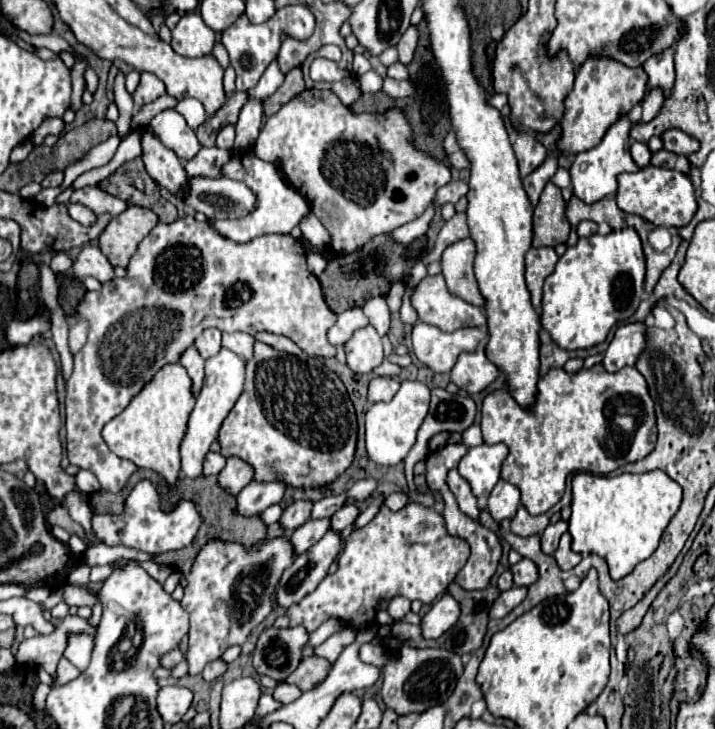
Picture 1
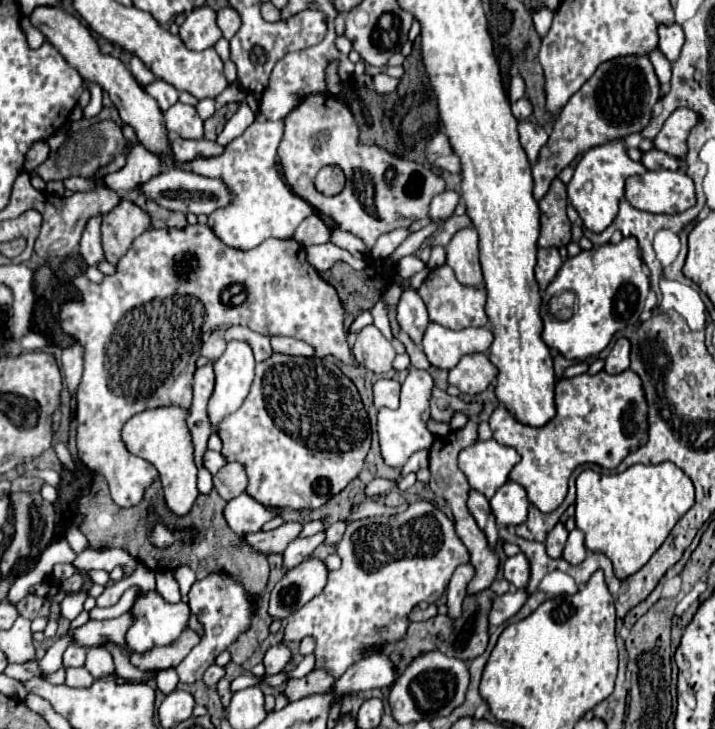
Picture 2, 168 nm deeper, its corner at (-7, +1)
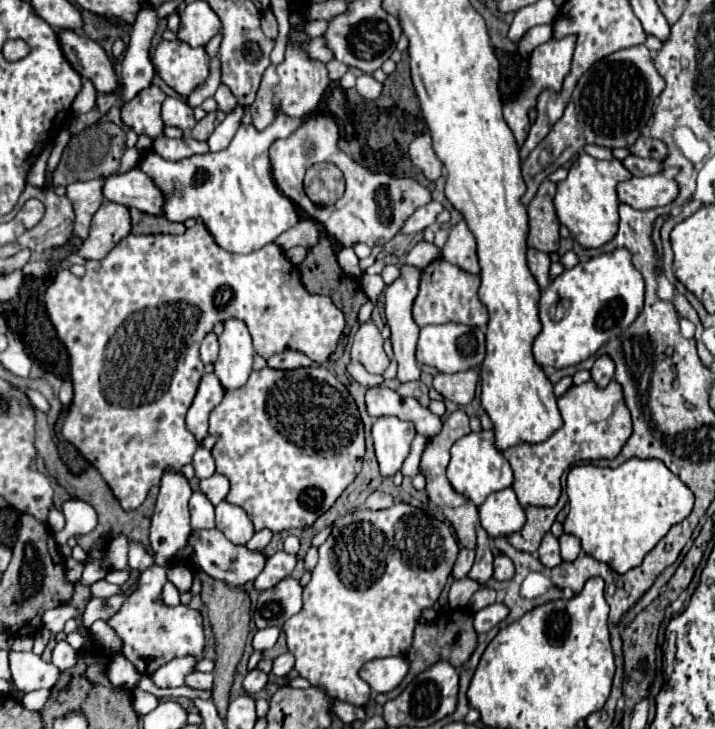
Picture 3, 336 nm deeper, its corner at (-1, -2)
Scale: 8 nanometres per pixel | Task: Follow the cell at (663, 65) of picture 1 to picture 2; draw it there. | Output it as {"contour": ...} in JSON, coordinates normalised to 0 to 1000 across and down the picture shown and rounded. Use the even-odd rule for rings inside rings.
{"contour":[[[944,30],[944,33],[922,33],[919,38],[922,44],[922,66],[924,71],[936,80],[936,85],[947,82],[952,63],[955,63],[955,38]]]}

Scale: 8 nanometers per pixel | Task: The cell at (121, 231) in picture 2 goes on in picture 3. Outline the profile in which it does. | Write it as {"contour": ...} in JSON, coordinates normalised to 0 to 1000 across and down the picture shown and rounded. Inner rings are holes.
{"contour":[[[147,276],[141,287],[133,292],[127,303],[127,317],[122,331],[110,339],[110,350],[116,355],[141,358],[150,347],[178,322],[183,320],[183,298],[180,287],[166,278]]]}

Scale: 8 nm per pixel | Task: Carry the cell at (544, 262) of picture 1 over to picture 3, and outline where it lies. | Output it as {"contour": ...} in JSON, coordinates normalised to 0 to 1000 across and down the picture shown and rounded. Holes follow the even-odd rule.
{"contour":[[[740,342],[737,358],[740,358],[740,369],[743,369],[745,380],[751,383],[754,396],[759,399],[759,396],[768,391],[768,364],[771,364],[768,350],[765,350],[765,347],[757,347],[757,344]]]}

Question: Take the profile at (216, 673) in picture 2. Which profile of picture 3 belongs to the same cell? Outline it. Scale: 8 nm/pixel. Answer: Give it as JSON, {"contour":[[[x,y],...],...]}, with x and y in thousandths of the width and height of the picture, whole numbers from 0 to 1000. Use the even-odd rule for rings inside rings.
{"contour":[[[273,920],[259,929],[259,940],[270,942],[270,945],[295,945],[298,942],[298,923]]]}

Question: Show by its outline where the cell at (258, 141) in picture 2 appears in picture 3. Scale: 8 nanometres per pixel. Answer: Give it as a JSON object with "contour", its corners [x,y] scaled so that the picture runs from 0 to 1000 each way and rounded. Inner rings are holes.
{"contour":[[[387,158],[368,180],[359,180],[354,171],[337,171],[312,207],[270,213],[253,221],[234,221],[217,207],[206,207],[194,221],[194,232],[231,265],[228,295],[236,303],[256,306],[278,295],[306,339],[323,347],[351,347],[382,333],[396,317],[418,303],[413,281],[387,259],[379,243],[376,202],[390,188],[404,188],[421,169],[424,163]]]}

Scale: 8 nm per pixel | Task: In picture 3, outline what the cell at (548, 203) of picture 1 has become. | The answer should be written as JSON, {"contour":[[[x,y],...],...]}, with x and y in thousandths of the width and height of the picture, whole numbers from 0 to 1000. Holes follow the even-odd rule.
{"contour":[[[762,246],[748,273],[737,281],[737,289],[740,289],[737,336],[759,347],[779,344],[779,333],[782,333],[782,303],[779,303],[779,292],[773,284],[776,262],[779,262],[779,254]]]}

